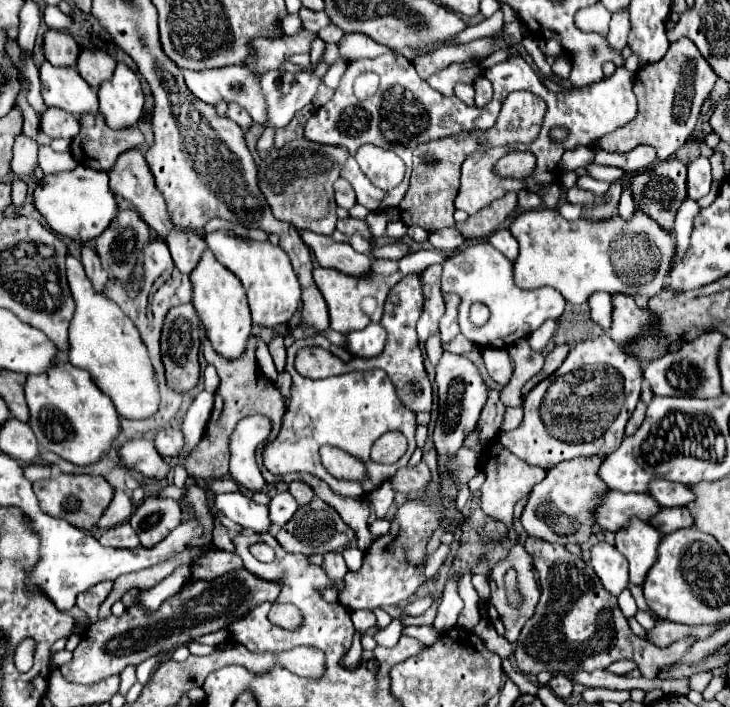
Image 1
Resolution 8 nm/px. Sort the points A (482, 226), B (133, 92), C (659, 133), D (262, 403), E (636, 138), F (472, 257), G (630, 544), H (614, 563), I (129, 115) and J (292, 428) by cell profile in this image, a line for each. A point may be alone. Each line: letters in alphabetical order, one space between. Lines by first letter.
A
B I
C E
D
F
G
H
J

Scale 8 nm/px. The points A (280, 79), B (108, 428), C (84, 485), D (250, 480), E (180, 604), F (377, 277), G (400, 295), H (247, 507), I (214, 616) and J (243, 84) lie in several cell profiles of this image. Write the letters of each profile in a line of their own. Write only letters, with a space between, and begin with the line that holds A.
A
B
C
D
E I
F
G
H
J

